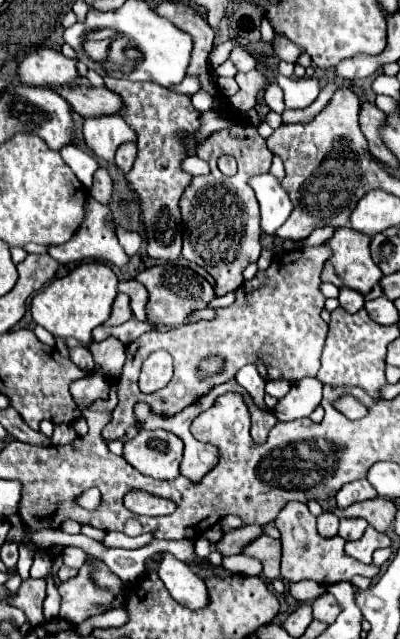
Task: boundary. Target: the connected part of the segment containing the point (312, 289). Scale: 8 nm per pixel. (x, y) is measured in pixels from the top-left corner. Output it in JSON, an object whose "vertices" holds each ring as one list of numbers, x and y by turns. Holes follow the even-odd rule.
{"vertices":[[307,246,291,252,281,252,273,256,273,262,267,270,255,274,255,278,243,282,235,290,235,302,227,308,217,308,215,318,207,322,197,322,189,326,179,326,167,332,155,330,147,332,135,342,127,344,127,360,123,364,121,376,109,378,117,388,117,406,113,410,113,420,103,428,101,436,109,440,119,440,127,434,129,428,137,428,139,422,133,414,135,402,147,402,151,412,157,416,175,416,183,408,195,404,203,394,209,394,213,386,225,384,235,378,237,370,253,364,257,366,259,376,269,380,287,380,297,382,305,376,315,376,321,366,321,350,327,338,327,324,321,320,319,312,325,306,325,296,321,294,321,270,323,264,331,258,331,248],[155,350,169,350,175,358,175,372,167,388,143,394,138,386,139,370,143,360],[209,354,219,354,225,358,225,368,221,374,215,374,205,380,205,386,197,386,193,370,199,366,201,358]]}

